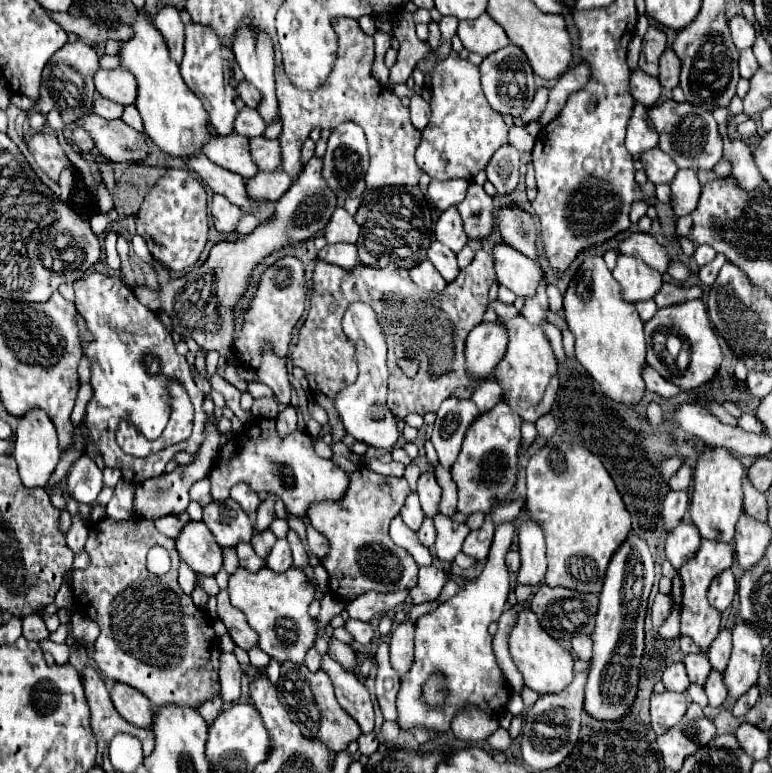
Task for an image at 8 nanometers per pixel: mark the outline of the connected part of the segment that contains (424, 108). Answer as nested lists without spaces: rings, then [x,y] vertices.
[[[413,95],[409,109],[411,109],[411,123],[413,123],[419,131],[423,131],[425,125],[427,125],[427,121],[429,121],[429,115],[431,115],[429,103],[423,101],[423,97]]]

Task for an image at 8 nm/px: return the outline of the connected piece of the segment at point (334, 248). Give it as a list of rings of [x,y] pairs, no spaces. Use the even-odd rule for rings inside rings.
[[[337,243],[337,245],[325,245],[319,251],[319,259],[331,263],[331,265],[339,265],[341,269],[353,269],[359,263],[357,257],[357,247],[349,245],[349,243]]]

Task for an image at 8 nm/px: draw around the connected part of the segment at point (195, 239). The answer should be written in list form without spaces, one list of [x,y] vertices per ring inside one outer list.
[[[167,169],[167,173],[149,189],[135,219],[135,231],[141,235],[151,255],[171,271],[183,271],[197,263],[209,235],[207,225],[207,195],[203,185],[181,169]]]

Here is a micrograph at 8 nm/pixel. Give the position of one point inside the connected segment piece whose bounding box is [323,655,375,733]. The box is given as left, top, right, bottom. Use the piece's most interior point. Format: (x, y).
(351, 693)

